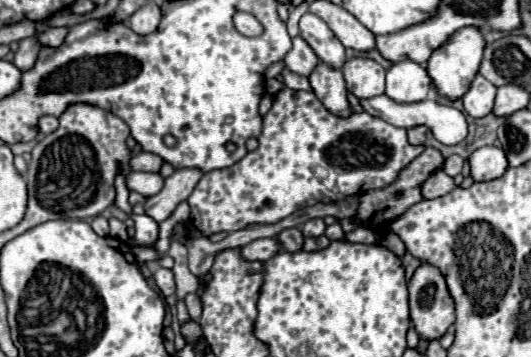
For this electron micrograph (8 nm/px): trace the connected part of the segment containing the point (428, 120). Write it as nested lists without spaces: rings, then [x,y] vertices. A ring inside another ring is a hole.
[[[379,94],[373,98],[363,98],[359,100],[361,108],[365,112],[369,112],[371,116],[383,118],[385,122],[393,124],[393,126],[401,126],[401,128],[413,128],[419,124],[425,124],[433,136],[441,142],[441,144],[459,144],[465,136],[467,136],[467,122],[465,122],[465,114],[459,112],[453,106],[441,106],[433,100],[421,100],[421,102],[393,102],[387,94]]]

